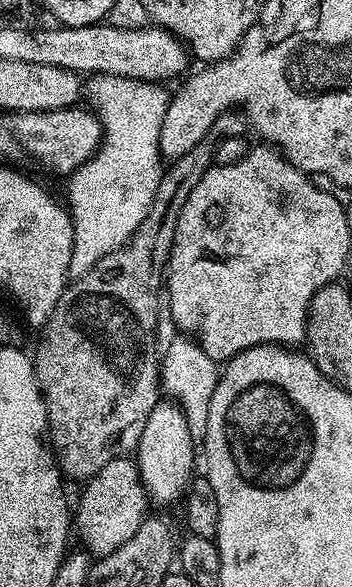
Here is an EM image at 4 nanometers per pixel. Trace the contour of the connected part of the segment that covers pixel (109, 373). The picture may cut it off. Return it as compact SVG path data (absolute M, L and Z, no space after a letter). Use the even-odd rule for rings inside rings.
M205 140L194 144L190 152L173 159L167 163L166 169L160 175L160 183L154 196L154 204L150 212L146 212L146 220L142 220L140 231L134 235L122 248L110 252L110 256L102 256L98 264L94 264L75 280L69 281L65 285L62 296L56 298L54 312L48 315L48 321L43 323L44 343L40 346L40 355L35 355L34 365L36 367L36 379L40 381L40 394L44 397L46 412L48 413L48 436L52 444L52 449L56 455L56 460L60 464L61 471L69 479L80 478L87 480L94 477L110 460L131 455L136 449L138 440L142 440L142 428L146 428L146 420L150 420L150 412L154 412L156 403L161 401L162 387L160 384L160 361L158 357L158 343L156 339L156 324L162 309L162 283L165 281L166 263L169 254L172 253L172 242L176 239L176 229L178 228L178 216L182 216L182 204L190 200L190 192L198 188L198 180L206 176L206 172L214 165L216 157L216 142Z

